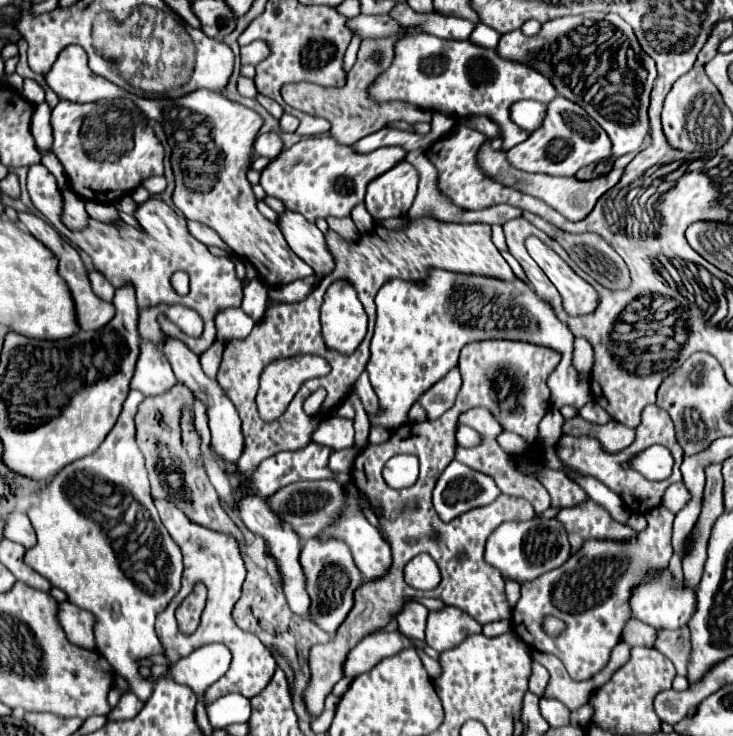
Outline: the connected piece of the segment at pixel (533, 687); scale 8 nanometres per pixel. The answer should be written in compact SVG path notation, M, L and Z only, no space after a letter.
M533 662L531 676L529 676L529 690L541 698L545 686L547 686L547 670L539 662Z

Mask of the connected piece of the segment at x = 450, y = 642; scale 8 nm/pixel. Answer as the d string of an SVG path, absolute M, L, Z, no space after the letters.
M445 606L437 612L429 612L425 640L437 652L445 652L459 646L469 634L481 632L481 628L483 626L467 616L467 612L457 610L457 606Z

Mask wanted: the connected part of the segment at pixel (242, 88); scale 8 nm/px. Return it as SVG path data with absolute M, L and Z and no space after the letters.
M239 76L237 80L237 90L241 96L247 96L247 98L255 98L257 96L257 88L255 88L255 82L251 78L245 78L245 76Z

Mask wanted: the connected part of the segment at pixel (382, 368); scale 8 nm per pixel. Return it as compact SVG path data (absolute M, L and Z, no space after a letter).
M431 270L429 278L419 284L409 284L397 278L385 282L375 297L375 304L375 334L371 340L367 372L383 412L371 420L373 426L379 424L387 430L403 426L413 402L457 364L461 348L469 342L491 338L523 340L561 352L563 358L547 380L551 404L555 408L573 406L575 410L581 410L593 400L589 384L579 384L577 370L571 364L573 334L555 318L551 306L543 304L531 286L521 280L501 282L495 278Z

